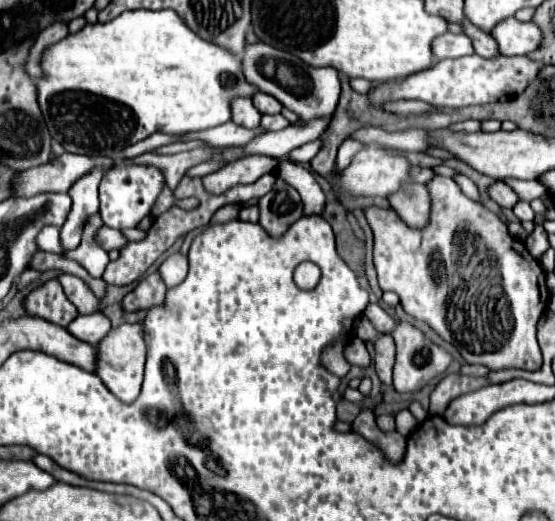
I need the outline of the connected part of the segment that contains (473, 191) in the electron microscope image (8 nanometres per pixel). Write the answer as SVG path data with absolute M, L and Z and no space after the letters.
M456 173L456 175L454 175L454 181L458 183L458 187L460 187L470 199L476 199L476 201L478 201L478 189L476 189L476 185L474 185L466 175Z

